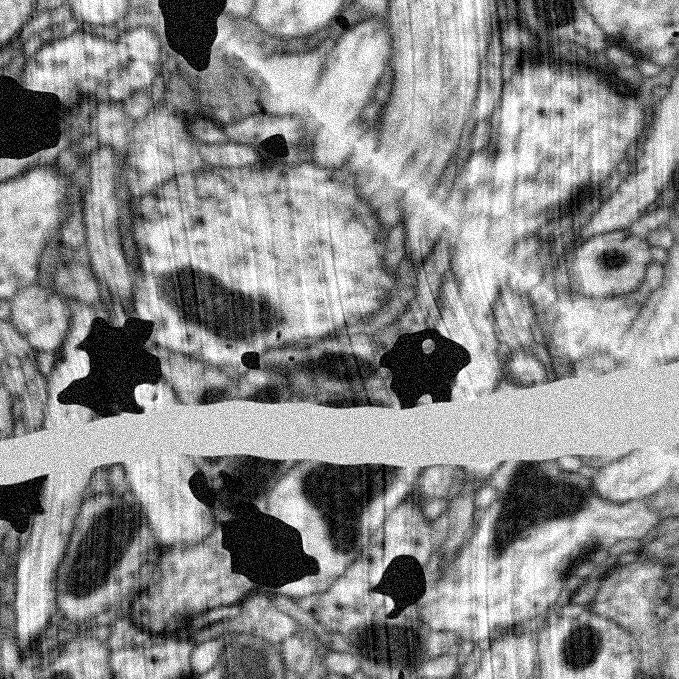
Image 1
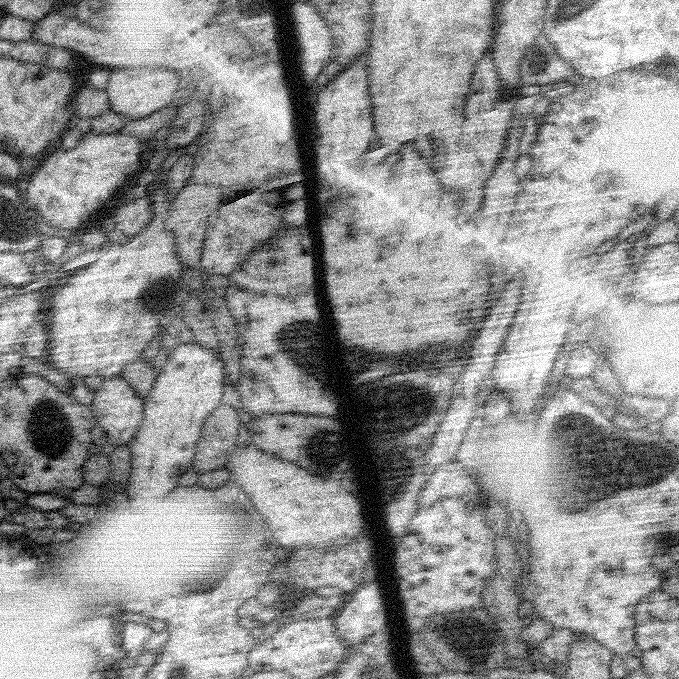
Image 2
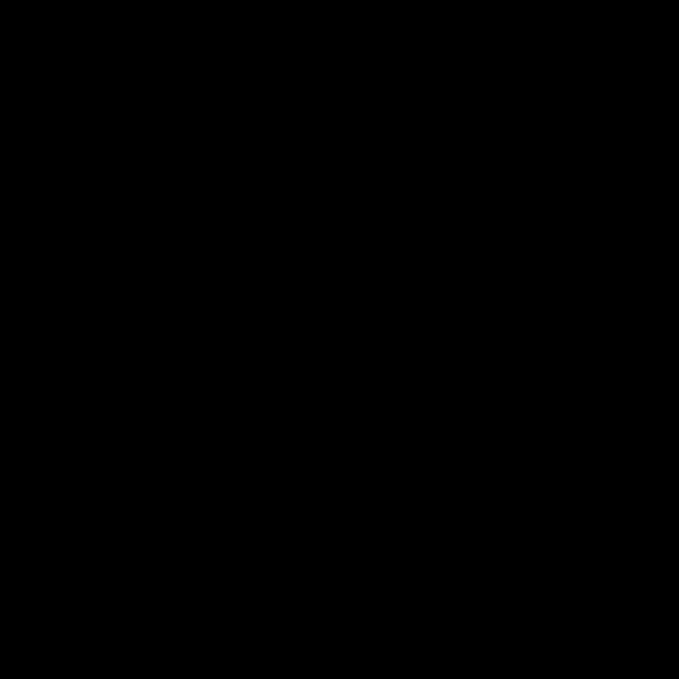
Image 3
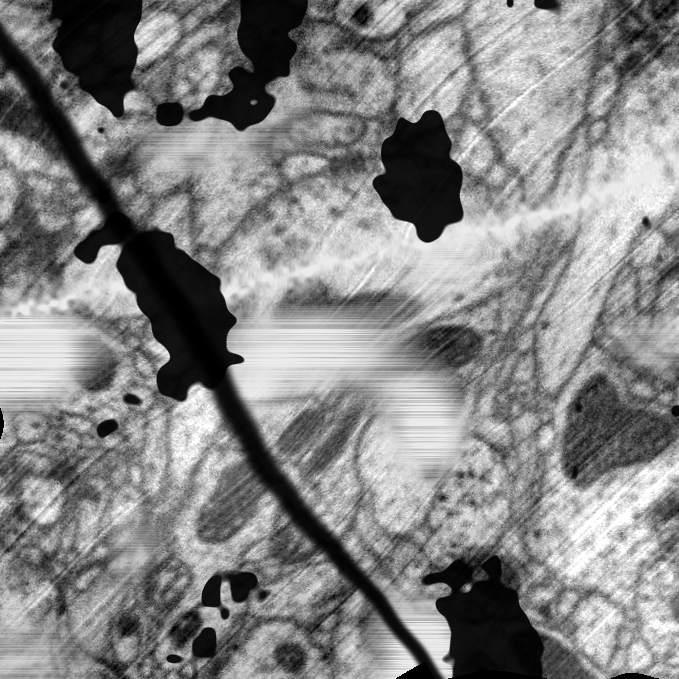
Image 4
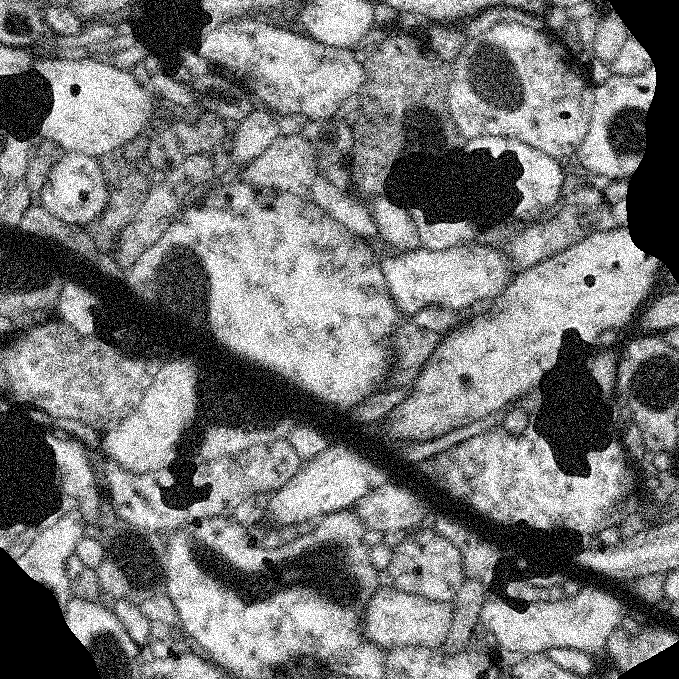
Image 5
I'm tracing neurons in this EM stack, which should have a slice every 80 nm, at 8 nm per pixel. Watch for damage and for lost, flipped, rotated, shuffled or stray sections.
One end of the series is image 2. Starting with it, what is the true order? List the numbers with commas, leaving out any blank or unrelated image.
2, 4, 1, 5

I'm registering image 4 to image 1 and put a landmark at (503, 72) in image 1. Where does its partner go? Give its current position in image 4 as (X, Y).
(618, 75)

